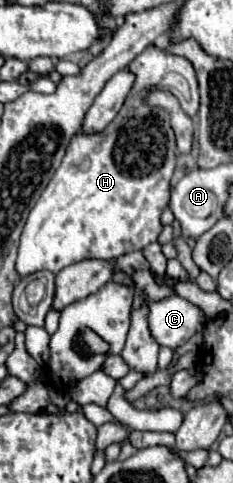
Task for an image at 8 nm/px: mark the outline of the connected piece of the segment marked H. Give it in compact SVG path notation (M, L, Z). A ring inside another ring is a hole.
M156 45L146 47L130 65L128 71L136 75L136 81L120 109L120 113L114 117L114 121L96 135L84 135L76 133L68 145L68 151L62 159L62 165L56 169L52 181L42 191L38 203L28 215L26 227L20 237L18 247L18 259L16 259L16 273L20 277L26 277L34 271L52 271L58 273L60 269L84 261L84 259L118 259L120 255L132 253L136 249L144 249L148 243L156 241L160 231L164 229L160 223L160 213L170 201L170 179L174 173L176 163L176 141L174 131L170 127L170 117L164 111L158 111L156 107L148 107L144 103L144 95L162 83L162 79L168 73L178 73L188 81L190 97L186 99L182 93L180 105L188 115L198 113L198 81L194 67L188 59L170 55L164 49L158 49Z

